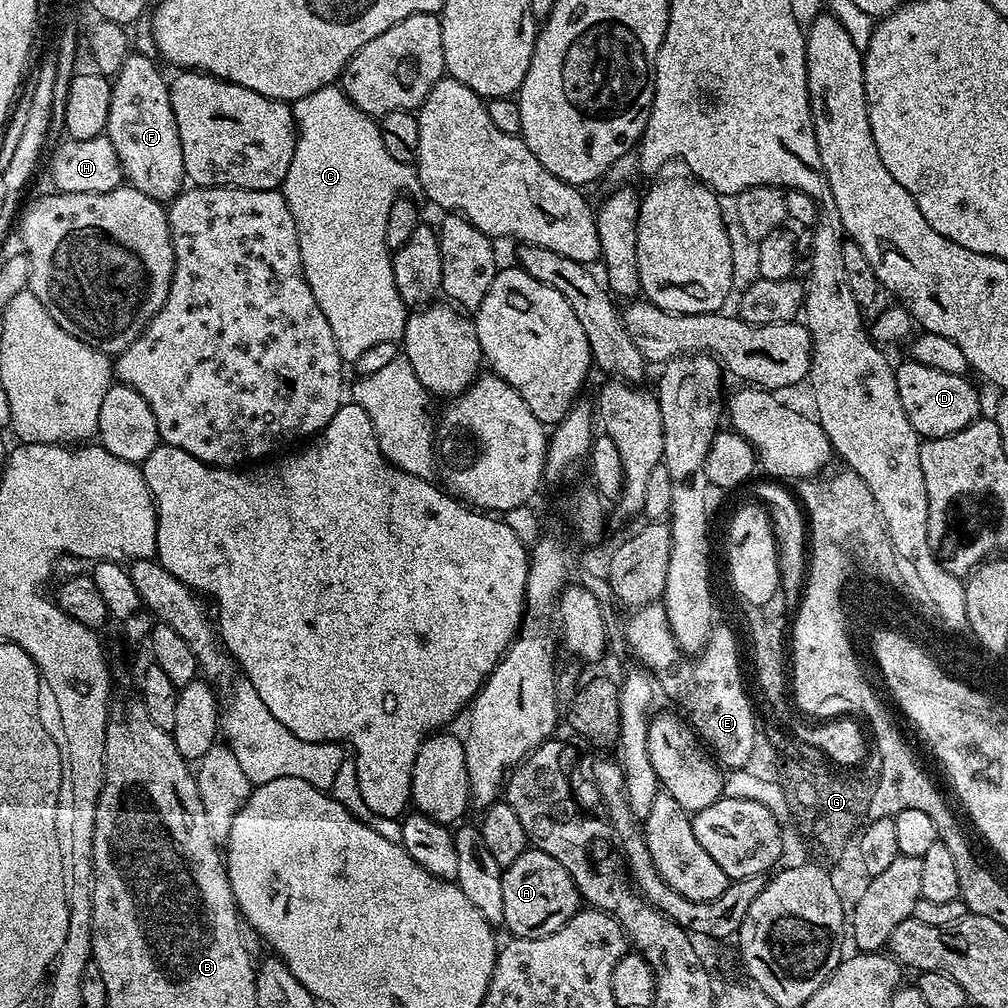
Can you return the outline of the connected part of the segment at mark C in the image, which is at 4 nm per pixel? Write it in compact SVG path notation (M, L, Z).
M327 84L314 90L314 94L306 94L306 98L291 101L291 106L292 116L296 119L296 145L294 146L294 158L290 162L290 170L286 170L282 191L290 206L290 214L294 214L302 270L310 286L310 294L314 294L314 302L318 302L322 314L326 314L326 322L330 322L330 330L334 330L334 342L338 346L341 360L355 362L362 354L366 354L366 350L370 350L370 346L378 346L378 342L400 342L404 339L404 327L408 321L409 309L400 300L398 286L394 286L392 252L386 242L386 218L390 218L392 203L401 195L400 183L403 182L404 175L410 172L410 168L409 165L394 162L394 158L390 158L382 142L379 123L373 117L366 115L358 106L354 106L354 102L350 102L343 88L336 84Z

